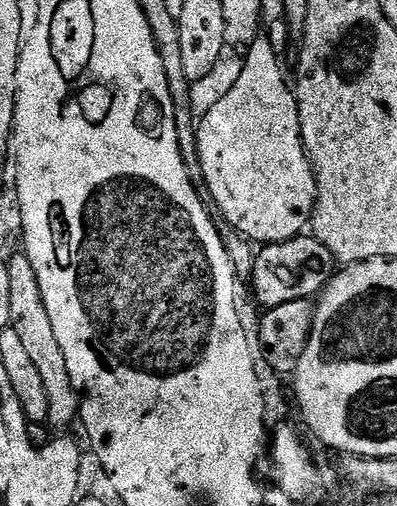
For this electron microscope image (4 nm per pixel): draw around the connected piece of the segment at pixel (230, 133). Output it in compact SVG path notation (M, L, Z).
M260 35L256 42L245 50L245 56L242 58L243 70L237 78L237 83L230 87L228 94L219 103L214 104L211 111L201 117L197 125L201 167L205 175L205 183L215 200L217 213L223 216L222 220L230 225L236 233L246 237L248 242L256 243L255 241L259 241L260 246L276 245L282 241L288 241L300 236L311 224L311 215L315 211L315 196L317 195L315 171L311 168L311 158L308 157L307 151L303 147L301 123L299 122L299 105L295 101L295 95L289 81L287 85L287 77L283 74L279 61L281 61L281 57L280 54L273 51L273 43L269 43L267 36Z

